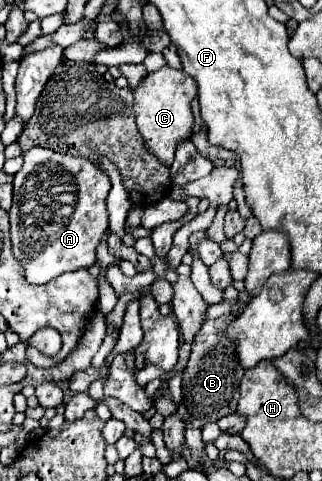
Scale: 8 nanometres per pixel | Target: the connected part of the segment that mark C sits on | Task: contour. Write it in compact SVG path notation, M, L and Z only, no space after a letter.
M168 65L154 73L148 73L140 81L140 85L134 89L136 125L140 129L146 149L152 155L156 155L164 165L172 165L176 145L182 139L188 139L192 135L194 115L192 115L190 103L196 97L196 93L198 93L196 81L192 77L188 77L184 71L176 71Z

